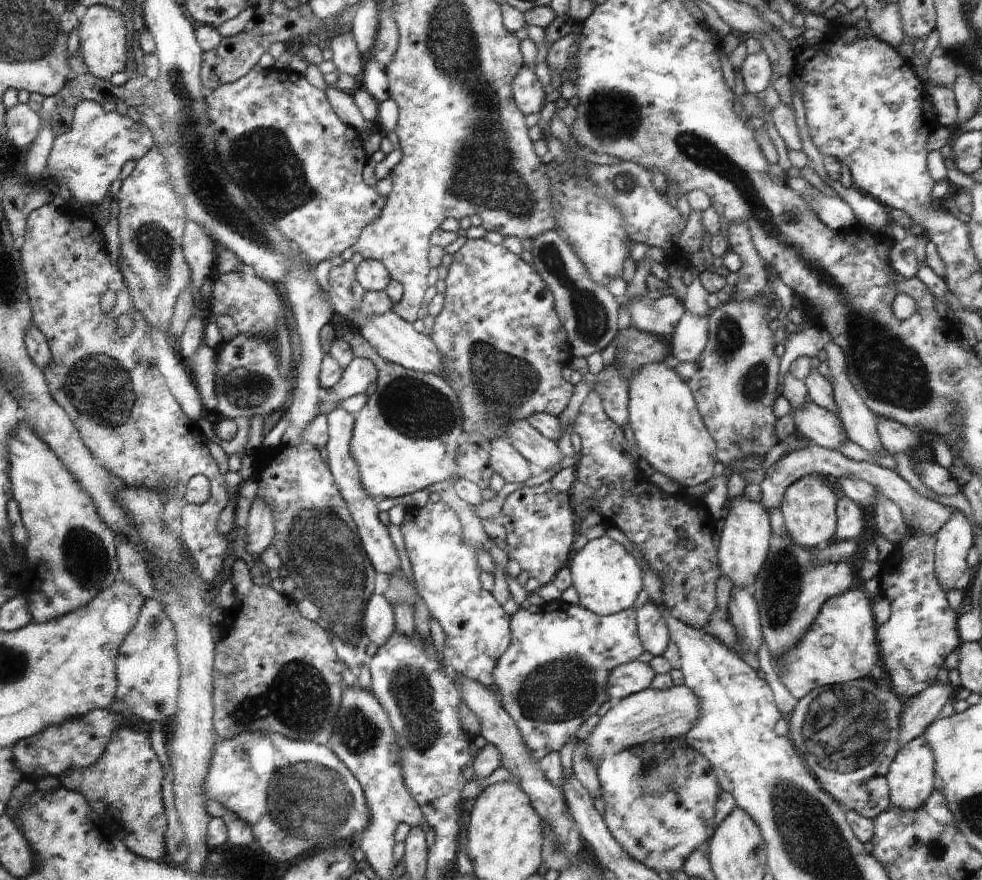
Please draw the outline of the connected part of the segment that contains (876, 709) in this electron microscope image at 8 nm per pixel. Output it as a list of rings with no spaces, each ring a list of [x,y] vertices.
[[[889,675],[881,678],[864,677],[842,685],[818,687],[806,697],[797,700],[789,716],[788,736],[796,743],[808,768],[819,779],[821,787],[848,811],[854,811],[874,820],[891,805],[887,772],[898,752],[897,738],[900,730],[901,702],[892,688]]]

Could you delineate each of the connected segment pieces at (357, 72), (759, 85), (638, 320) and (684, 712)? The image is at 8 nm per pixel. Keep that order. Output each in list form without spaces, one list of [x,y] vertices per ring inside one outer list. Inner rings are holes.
[[[351,30],[338,33],[327,44],[332,49],[331,59],[336,63],[340,73],[362,77],[365,64]]]
[[[764,49],[757,53],[747,55],[741,66],[742,80],[744,80],[745,90],[755,96],[764,94],[766,87],[771,84],[772,64]]]
[[[673,292],[656,300],[646,296],[632,297],[630,302],[632,326],[668,342],[671,342],[674,329],[685,311],[683,302]]]
[[[674,684],[664,690],[648,687],[614,704],[601,717],[590,737],[580,741],[585,744],[589,759],[597,763],[603,756],[648,741],[682,740],[702,716],[701,700],[690,687]]]

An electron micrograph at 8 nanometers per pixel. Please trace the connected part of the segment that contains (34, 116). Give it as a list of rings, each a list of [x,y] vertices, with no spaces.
[[[19,103],[7,110],[9,140],[18,147],[31,145],[41,126],[39,113],[34,112],[28,103]]]

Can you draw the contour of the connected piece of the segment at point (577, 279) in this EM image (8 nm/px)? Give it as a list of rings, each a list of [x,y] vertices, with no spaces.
[[[554,229],[545,230],[538,237],[534,237],[532,239],[531,253],[533,254],[533,265],[537,266],[537,271],[554,294],[555,310],[560,314],[568,337],[571,338],[576,356],[584,356],[587,359],[591,354],[601,353],[617,335],[620,300],[612,295],[608,291],[608,288],[600,286],[590,278],[588,271],[584,268],[583,262],[578,260],[577,254],[573,251],[569,242],[562,238],[558,231]]]

